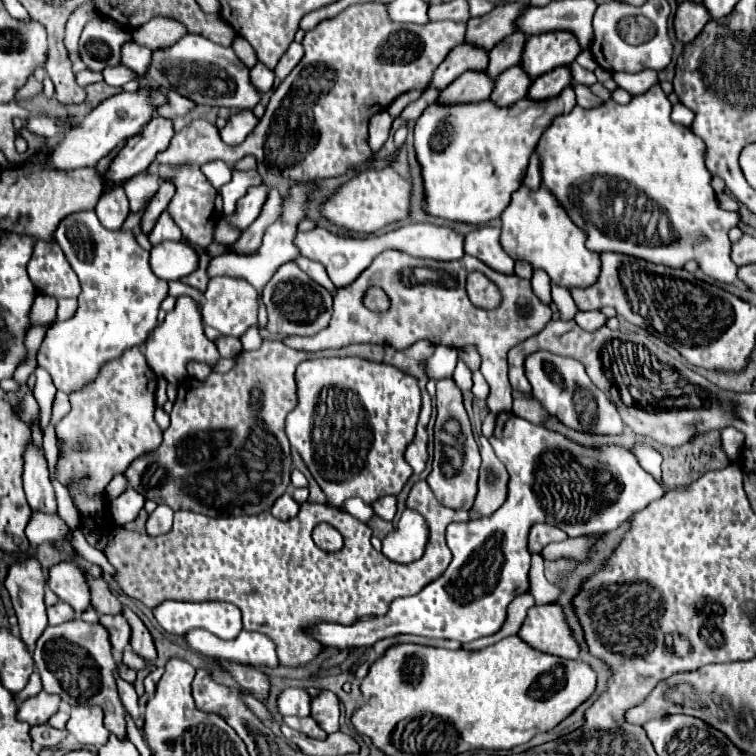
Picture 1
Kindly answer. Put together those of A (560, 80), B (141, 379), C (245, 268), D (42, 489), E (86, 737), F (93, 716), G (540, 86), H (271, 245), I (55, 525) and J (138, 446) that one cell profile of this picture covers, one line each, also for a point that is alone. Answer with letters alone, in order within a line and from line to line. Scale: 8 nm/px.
A G
B J
C H
D
E F
I

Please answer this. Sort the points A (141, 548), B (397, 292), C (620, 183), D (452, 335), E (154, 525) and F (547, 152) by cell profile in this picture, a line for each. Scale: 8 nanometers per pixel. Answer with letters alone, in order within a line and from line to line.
A
B D
C F
E

